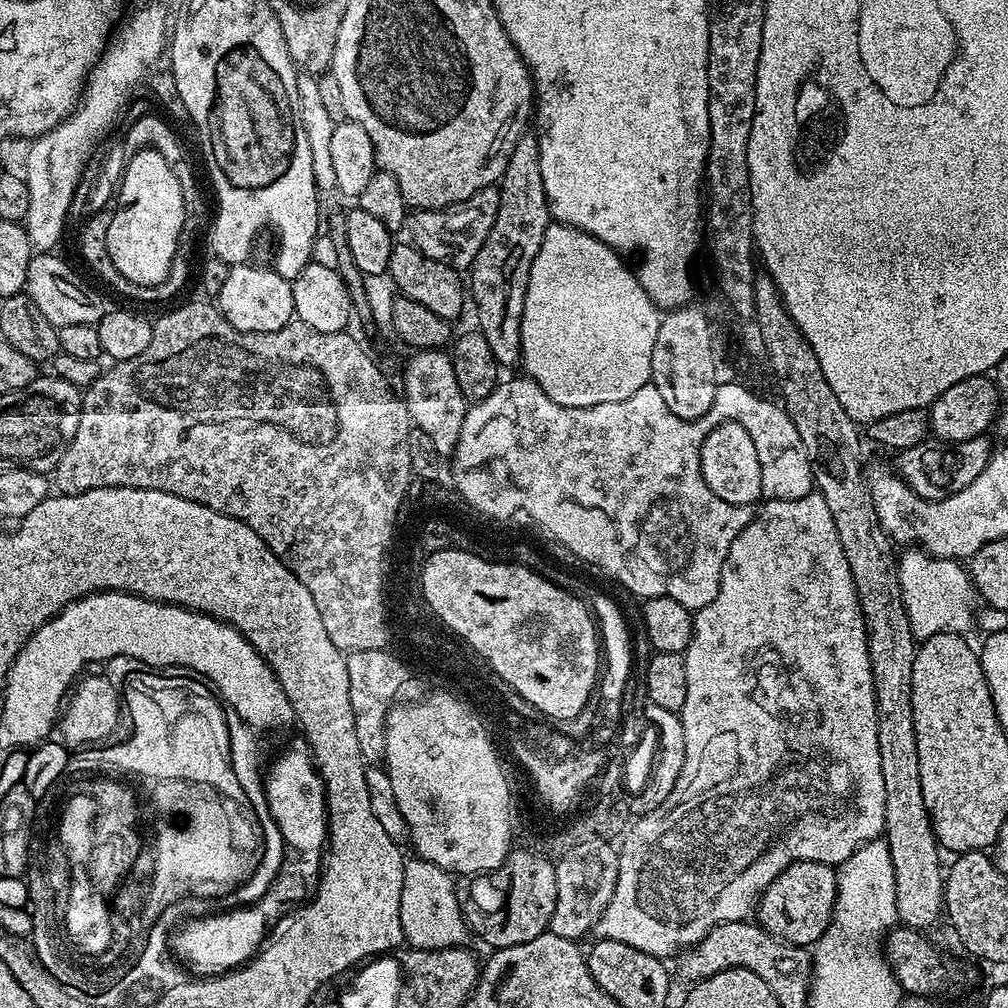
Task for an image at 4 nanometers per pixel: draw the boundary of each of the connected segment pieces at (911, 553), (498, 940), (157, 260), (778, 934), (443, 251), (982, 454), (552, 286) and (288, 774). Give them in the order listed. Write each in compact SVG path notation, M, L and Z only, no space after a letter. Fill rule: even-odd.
M908 550L899 557L900 585L904 595L904 605L910 618L912 633L917 641L930 638L939 632L967 633L967 628L974 624L974 608L972 603L977 603L976 587L972 585L972 578L969 569L961 561L947 560L941 556L929 556L923 550Z
M509 851L508 856L493 872L477 875L468 888L468 900L463 901L462 911L467 927L472 928L489 944L489 949L509 948L522 942L530 942L543 932L549 931L548 923L554 914L554 902L558 894L556 885L556 865L553 861L540 855L539 851L516 852Z
M144 148L125 166L119 192L120 205L112 212L110 230L106 234L110 262L114 262L118 274L130 278L130 282L146 287L162 283L171 268L185 222L182 187L166 158L153 148Z
M794 862L770 882L767 890L760 895L754 909L755 919L761 928L774 938L800 948L814 946L828 929L832 911L836 905L837 869L822 862Z
M489 186L478 190L478 194L445 208L413 211L410 216L411 239L415 247L430 258L445 262L453 260L457 269L467 269L474 262L478 250L482 250L482 242L486 242L486 234L490 234L490 226L494 226L494 218L498 218L499 205L499 187Z
M987 435L951 442L925 439L923 444L895 453L894 471L905 480L910 490L914 490L914 494L927 500L941 500L950 494L958 494L958 490L966 490L966 486L970 486L970 482L974 482L974 478L986 470L994 451L994 444L988 439Z
M559 222L549 223L542 246L538 246L538 254L530 266L526 302L522 310L522 330L520 331L520 359L523 375L538 382L538 386L554 402L571 408L589 408L602 406L602 402L622 402L634 394L634 390L642 390L652 379L650 370L650 354L654 350L654 338L658 338L658 326L662 319L661 309L642 290L635 271L626 263L625 257L615 252L606 242L594 238L577 228Z
M303 747L300 748L286 749L277 760L275 757L267 765L264 795L268 797L270 814L280 827L285 845L316 854L319 848L325 847L328 838L328 802L311 755Z

